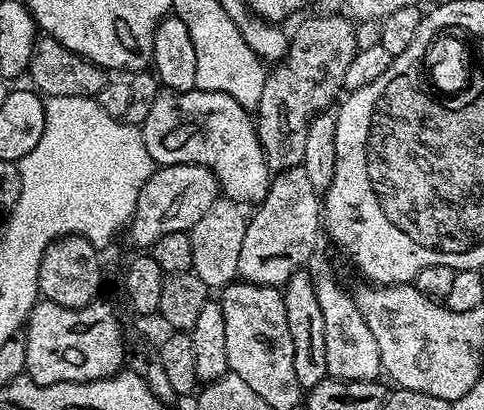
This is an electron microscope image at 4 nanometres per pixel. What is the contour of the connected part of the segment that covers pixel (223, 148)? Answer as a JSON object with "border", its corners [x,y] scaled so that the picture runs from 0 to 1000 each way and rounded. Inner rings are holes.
{"border":[[[409,215],[384,227],[329,232],[320,251],[312,251],[312,271],[304,271],[304,290],[287,312],[295,329],[295,349],[304,349],[304,368],[326,405],[417,402],[438,412],[448,429],[455,468],[475,490],[535,495],[552,476],[560,424],[552,407],[552,388],[543,378],[543,359],[531,337],[525,288],[517,268],[490,249],[481,232]]]}

